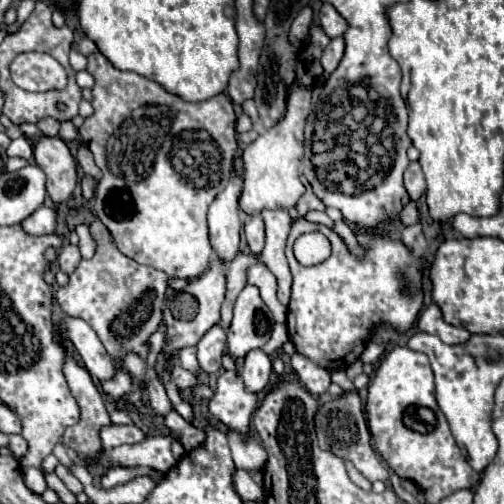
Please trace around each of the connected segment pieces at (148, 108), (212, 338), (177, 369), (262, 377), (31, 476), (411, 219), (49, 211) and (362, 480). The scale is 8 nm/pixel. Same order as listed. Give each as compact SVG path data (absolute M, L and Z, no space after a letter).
M101 52L87 56L87 72L95 78L91 90L95 112L85 118L79 134L103 172L93 198L95 216L111 232L117 248L131 260L161 270L171 278L193 280L201 276L213 256L207 210L213 198L225 188L225 182L229 182L237 152L233 102L225 94L205 102L185 102L153 80L113 68Z
M215 324L213 328L209 328L205 332L205 336L197 344L197 348L199 348L197 360L199 360L199 366L207 374L217 372L221 368L221 356L223 356L225 344L227 344L227 332L229 332L229 328Z
M175 364L175 366L171 368L171 374L173 374L173 380L175 380L175 384L177 384L177 388L179 388L179 390L193 388L193 386L199 382L199 380L197 380L197 376L195 376L193 372L189 372L189 370L181 368L179 364Z
M251 350L243 360L241 374L247 390L261 392L271 378L271 358L263 350Z
M23 468L23 480L37 494L43 494L45 488L47 488L45 476L43 476L43 472L39 468Z
M409 202L401 212L399 212L399 220L409 226L409 224L415 224L419 220L419 212L417 212L417 206L415 202Z
M41 206L29 218L23 220L23 228L31 236L51 234L57 228L57 212L53 208L49 208L49 206Z
M347 462L345 466L347 466L347 474L349 474L349 478L351 478L359 488L363 488L363 490L371 490L371 482L369 482L369 480L367 480L367 478L365 478L365 476L363 476L351 462Z

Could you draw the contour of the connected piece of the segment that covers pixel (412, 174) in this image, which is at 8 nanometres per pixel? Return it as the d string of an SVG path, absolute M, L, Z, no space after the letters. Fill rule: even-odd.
M411 162L409 168L405 170L405 188L411 200L419 200L419 196L425 192L425 178L423 178L419 162Z

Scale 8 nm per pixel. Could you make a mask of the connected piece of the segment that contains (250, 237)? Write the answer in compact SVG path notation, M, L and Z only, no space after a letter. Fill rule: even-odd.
M253 214L253 216L245 222L243 230L245 230L245 238L247 238L247 244L249 244L251 252L253 252L253 254L261 254L263 244L265 244L265 226L263 226L261 216L259 216L259 214Z

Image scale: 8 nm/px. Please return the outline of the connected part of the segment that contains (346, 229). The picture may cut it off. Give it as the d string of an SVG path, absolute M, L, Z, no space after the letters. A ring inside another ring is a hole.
M335 222L335 226L333 226L333 230L349 244L349 248L353 250L353 254L357 254L357 256L361 256L363 254L363 250L357 246L357 240L355 240L355 234L353 234L353 230L351 230L351 226L347 224L347 222Z

